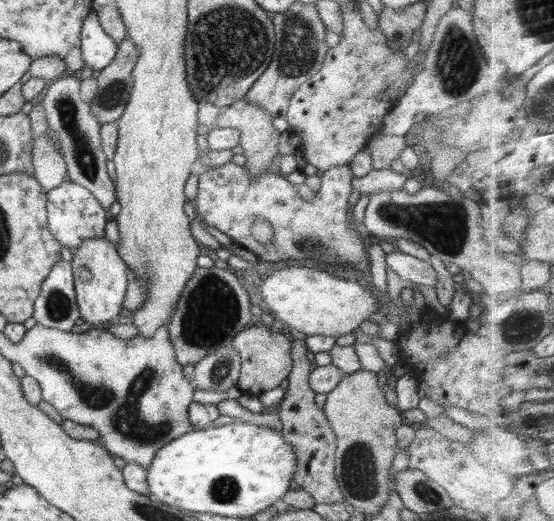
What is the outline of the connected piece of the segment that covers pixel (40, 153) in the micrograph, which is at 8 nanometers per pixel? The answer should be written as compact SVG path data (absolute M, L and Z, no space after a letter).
M45 135L38 136L32 143L34 177L46 190L59 186L67 176L66 162L56 144Z

